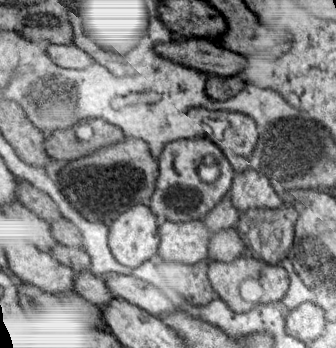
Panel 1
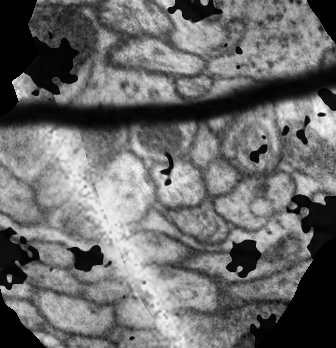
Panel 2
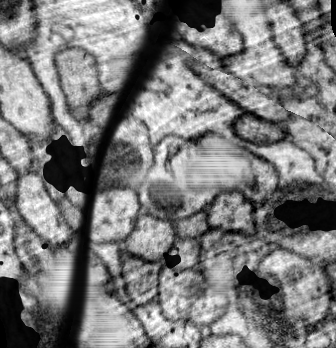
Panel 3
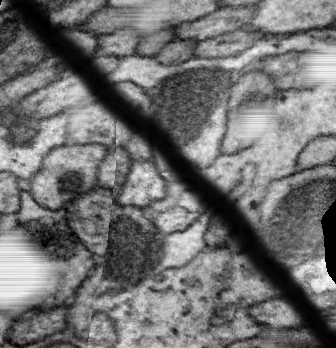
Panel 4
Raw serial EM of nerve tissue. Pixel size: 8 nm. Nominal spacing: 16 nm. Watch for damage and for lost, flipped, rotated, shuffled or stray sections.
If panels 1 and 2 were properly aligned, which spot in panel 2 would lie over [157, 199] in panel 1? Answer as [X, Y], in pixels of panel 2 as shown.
[137, 141]

